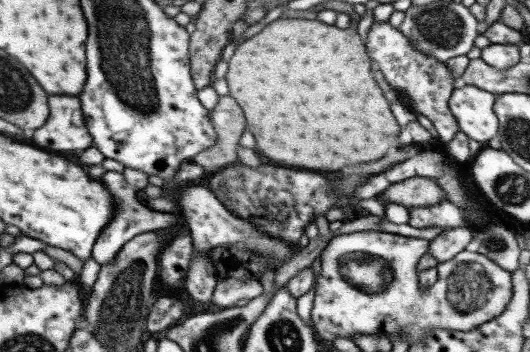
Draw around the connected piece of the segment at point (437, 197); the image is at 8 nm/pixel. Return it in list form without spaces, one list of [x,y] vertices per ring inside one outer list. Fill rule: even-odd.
[[[414,177],[399,184],[391,184],[383,194],[387,202],[395,202],[405,208],[434,205],[444,200],[444,192],[429,178]]]

